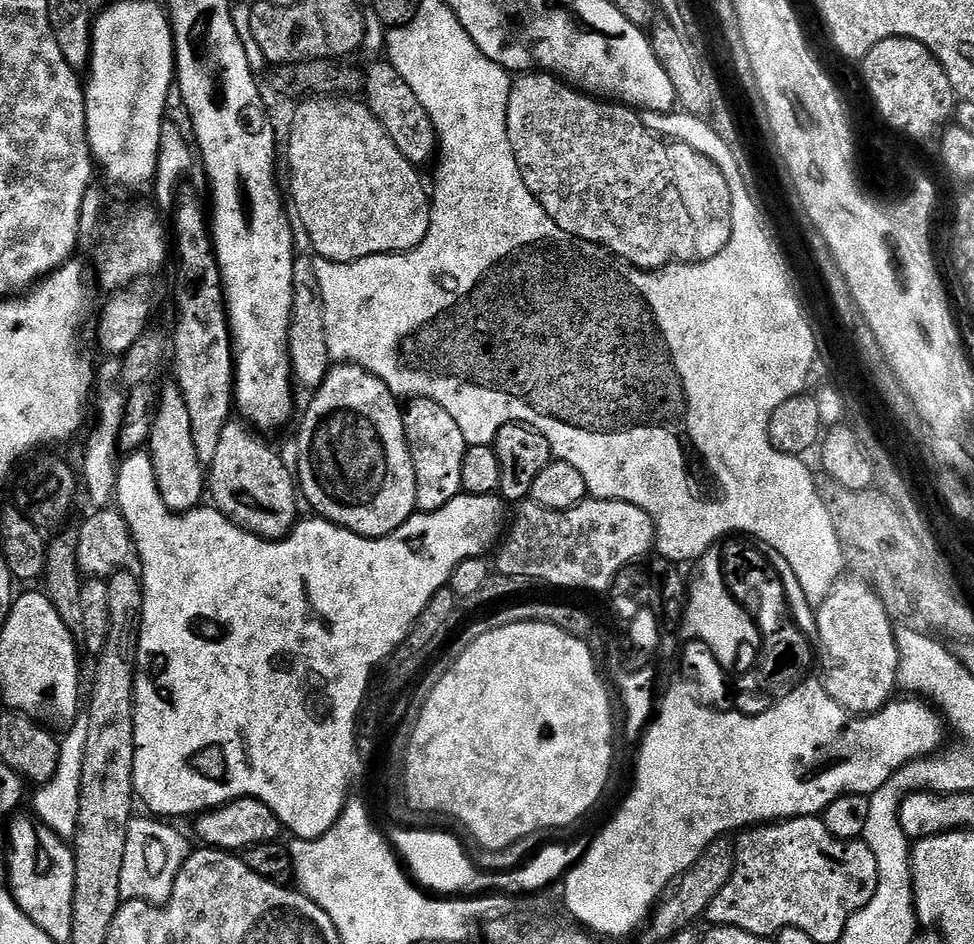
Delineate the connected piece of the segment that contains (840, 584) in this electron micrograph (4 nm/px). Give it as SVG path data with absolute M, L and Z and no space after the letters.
M841 578L815 609L818 660L824 663L824 689L847 712L875 714L893 699L898 688L900 655L896 628L882 598L863 578Z

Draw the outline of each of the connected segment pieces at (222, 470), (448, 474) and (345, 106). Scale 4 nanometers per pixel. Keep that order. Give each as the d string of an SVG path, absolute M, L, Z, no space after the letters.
M232 418L224 425L222 430L222 438L218 441L218 450L214 453L214 462L207 465L206 468L206 492L210 497L211 503L220 511L223 516L230 522L234 522L238 527L245 528L247 532L253 532L255 536L261 536L264 540L283 540L285 536L291 533L292 529L298 523L298 515L296 516L296 496L298 500L298 484L294 479L294 472L291 467L284 465L284 460L267 444L265 437L261 433L253 430L243 419Z
M413 397L407 401L407 404L409 408L406 408L404 412L404 433L407 436L412 463L418 466L422 464L421 460L425 460L433 468L433 470L422 468L419 473L416 485L416 506L420 512L436 512L461 493L463 456L466 454L468 445L454 418L432 399Z
M308 98L296 108L292 116L292 129L288 132L288 168L292 171L292 200L296 203L296 212L300 215L300 224L312 243L311 251L319 259L333 260L339 264L358 262L362 258L371 256L386 256L393 252L409 252L412 248L419 248L426 238L430 226L430 214L432 205L430 203L430 192L420 181L417 165L412 164L402 156L390 134L383 128L380 116L368 109L368 106L356 98Z

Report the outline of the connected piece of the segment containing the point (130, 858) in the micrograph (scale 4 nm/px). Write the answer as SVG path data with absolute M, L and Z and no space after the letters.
M133 818L128 827L126 850L122 858L122 873L124 873L124 892L128 892L128 900L145 900L151 904L165 904L174 890L174 882L182 870L190 851L188 840L176 828L167 828L167 823L156 818L140 820Z

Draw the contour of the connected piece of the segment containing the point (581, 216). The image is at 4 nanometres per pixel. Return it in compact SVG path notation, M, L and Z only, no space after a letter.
M524 74L512 85L506 126L508 127L510 146L514 158L517 159L521 176L530 192L534 194L534 198L545 208L546 214L562 230L566 230L566 234L576 236L586 242L599 244L603 249L607 249L613 257L623 261L625 265L641 270L655 270L664 268L673 261L677 264L694 264L712 258L729 242L731 236L731 188L728 185L725 169L702 153L687 148L682 143L669 142L655 132L651 132L643 125L639 115L633 109L615 102L605 102L591 94L585 94L551 74Z

